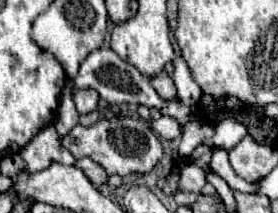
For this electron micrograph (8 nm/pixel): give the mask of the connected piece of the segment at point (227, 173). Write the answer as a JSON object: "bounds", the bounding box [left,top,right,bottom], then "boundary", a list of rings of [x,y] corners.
{"bounds":[210,149,256,193],"boundary":[[[214,149],[210,167],[212,167],[212,171],[214,171],[216,175],[220,175],[232,189],[238,189],[238,191],[242,191],[242,193],[256,193],[256,187],[254,187],[252,183],[240,179],[240,177],[234,173],[234,169],[232,169],[232,165],[230,165],[230,161],[228,161],[228,151],[226,151],[226,149]]]}

